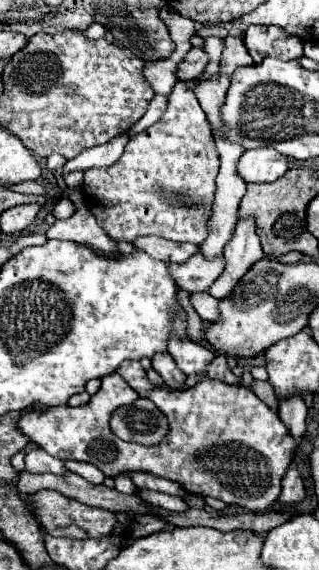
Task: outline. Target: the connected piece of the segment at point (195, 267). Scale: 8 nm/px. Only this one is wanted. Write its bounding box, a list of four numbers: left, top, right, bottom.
[168,249,222,293]

